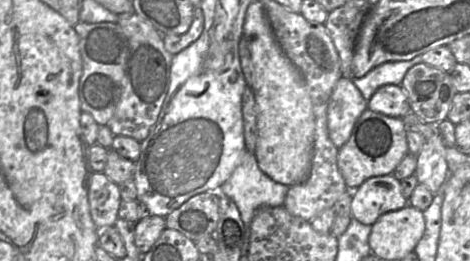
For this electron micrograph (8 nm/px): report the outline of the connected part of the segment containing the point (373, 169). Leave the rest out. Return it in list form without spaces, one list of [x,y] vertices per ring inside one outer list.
[[[367,108],[358,118],[348,141],[339,148],[337,167],[349,190],[356,190],[374,176],[392,174],[408,154],[407,127],[401,118],[389,117]]]

